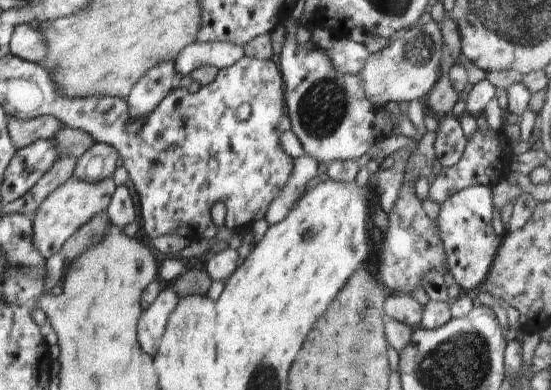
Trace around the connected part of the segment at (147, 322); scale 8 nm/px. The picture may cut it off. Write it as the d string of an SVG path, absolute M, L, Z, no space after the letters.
M162 286L162 290L150 303L148 308L143 309L138 317L137 337L142 350L153 357L156 354L170 312L177 307L179 296L168 286Z

